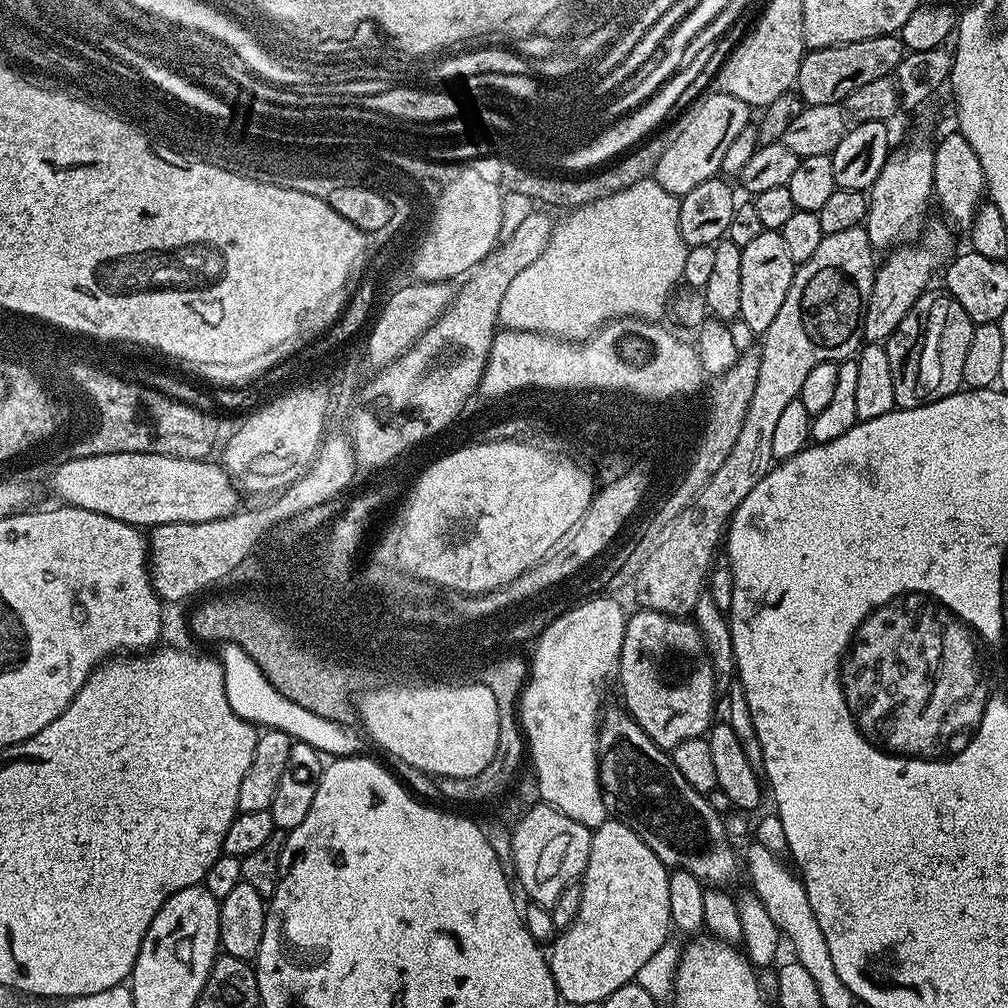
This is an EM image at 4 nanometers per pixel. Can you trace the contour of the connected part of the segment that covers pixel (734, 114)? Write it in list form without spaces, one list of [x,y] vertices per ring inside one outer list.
[[[712,90],[709,96],[702,97],[685,114],[684,121],[681,122],[680,129],[676,132],[676,137],[665,143],[662,158],[658,158],[658,166],[654,173],[658,186],[662,186],[662,190],[666,190],[679,198],[690,194],[690,190],[694,190],[694,186],[699,186],[701,182],[713,179],[720,172],[722,157],[725,156],[730,142],[734,142],[734,138],[738,138],[738,134],[742,134],[742,130],[749,127],[751,120],[748,119],[751,116],[754,116],[753,109],[749,108],[746,102],[738,102],[738,98],[730,98],[730,94],[725,92]]]

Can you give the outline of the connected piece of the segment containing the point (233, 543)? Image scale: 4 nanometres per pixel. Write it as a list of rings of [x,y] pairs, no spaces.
[[[240,510],[240,519],[227,516],[214,522],[157,524],[147,542],[152,585],[161,601],[176,604],[191,596],[199,597],[207,589],[207,582],[228,572],[244,556],[253,539],[262,530],[269,529],[270,522],[276,521],[276,516],[280,516],[280,512],[272,512],[272,516],[245,516]]]

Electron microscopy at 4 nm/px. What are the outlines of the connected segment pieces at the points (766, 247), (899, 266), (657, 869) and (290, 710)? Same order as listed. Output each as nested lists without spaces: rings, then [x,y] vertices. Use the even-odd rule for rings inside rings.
[[[766,230],[754,238],[745,248],[740,249],[742,254],[742,306],[739,317],[744,319],[753,334],[763,334],[774,322],[774,317],[778,315],[778,310],[782,306],[782,301],[786,299],[786,290],[790,290],[792,279],[796,273],[798,265],[792,261],[789,252],[786,251],[786,242],[782,242],[779,231]]]
[[[943,219],[940,220],[934,221],[933,224],[932,221],[925,223],[915,242],[901,244],[891,249],[885,255],[888,257],[877,267],[874,286],[870,290],[870,302],[866,306],[864,315],[865,343],[885,343],[894,334],[898,322],[906,318],[910,306],[914,306],[914,302],[922,293],[929,291],[931,284],[928,283],[931,282],[932,275],[936,271],[937,275],[945,261],[953,255],[953,229]]]
[[[609,818],[594,829],[590,858],[579,881],[582,902],[578,906],[578,914],[571,926],[557,935],[548,956],[556,991],[565,1005],[603,1005],[604,1000],[614,994],[614,990],[633,983],[642,965],[656,953],[658,946],[669,940],[674,928],[670,914],[669,873],[668,865],[661,862],[658,854],[654,854],[654,850],[650,850],[650,846],[646,846],[646,842],[642,842],[642,838],[638,838],[628,824]]]
[[[221,643],[219,648],[218,659],[224,671],[226,698],[230,702],[230,710],[234,710],[234,714],[238,714],[238,718],[249,720],[261,729],[277,728],[282,730],[287,736],[292,737],[293,741],[309,744],[328,758],[359,756],[365,751],[365,737],[359,731],[356,733],[354,729],[347,728],[347,723],[331,723],[330,718],[321,718],[319,714],[310,714],[310,710],[297,706],[295,702],[290,702],[290,698],[286,698],[286,694],[278,694],[278,690],[274,690],[274,686],[270,686],[266,674],[262,674],[262,670],[258,670],[258,662],[254,662],[254,658],[250,658],[250,654],[246,654],[246,650],[242,650],[242,646]]]

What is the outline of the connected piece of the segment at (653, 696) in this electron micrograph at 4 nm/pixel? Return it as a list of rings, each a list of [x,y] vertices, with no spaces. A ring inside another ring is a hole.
[[[636,610],[628,616],[628,625],[626,626],[626,634],[622,642],[622,654],[620,655],[620,671],[618,673],[618,685],[620,684],[620,692],[624,695],[622,701],[623,707],[629,716],[638,722],[638,726],[642,726],[642,730],[649,736],[658,747],[671,750],[676,748],[682,742],[686,742],[690,738],[698,738],[704,736],[711,729],[714,723],[712,715],[716,712],[716,691],[718,685],[716,676],[712,672],[712,663],[708,657],[708,651],[704,645],[704,636],[700,633],[700,629],[696,627],[691,619],[681,618],[678,616],[667,616],[661,612],[650,612],[647,610]]]

